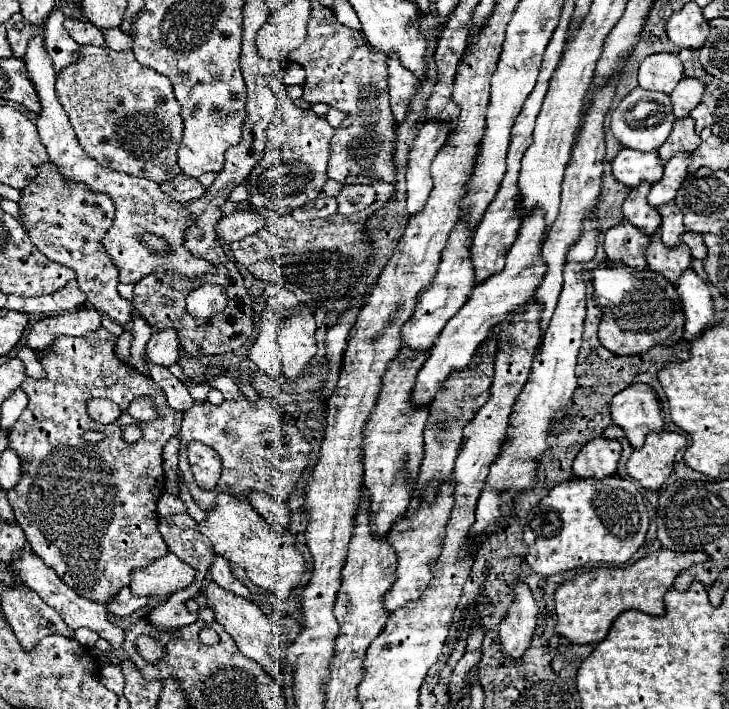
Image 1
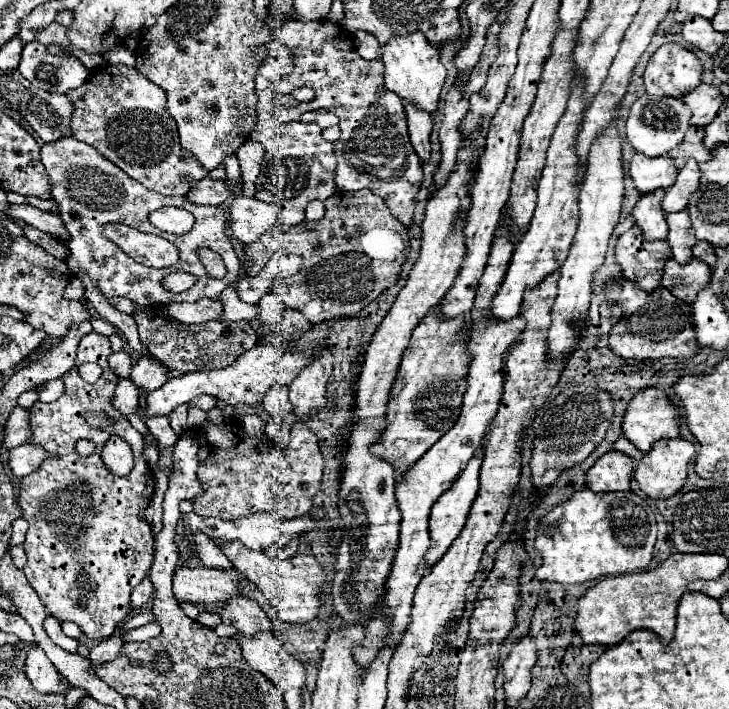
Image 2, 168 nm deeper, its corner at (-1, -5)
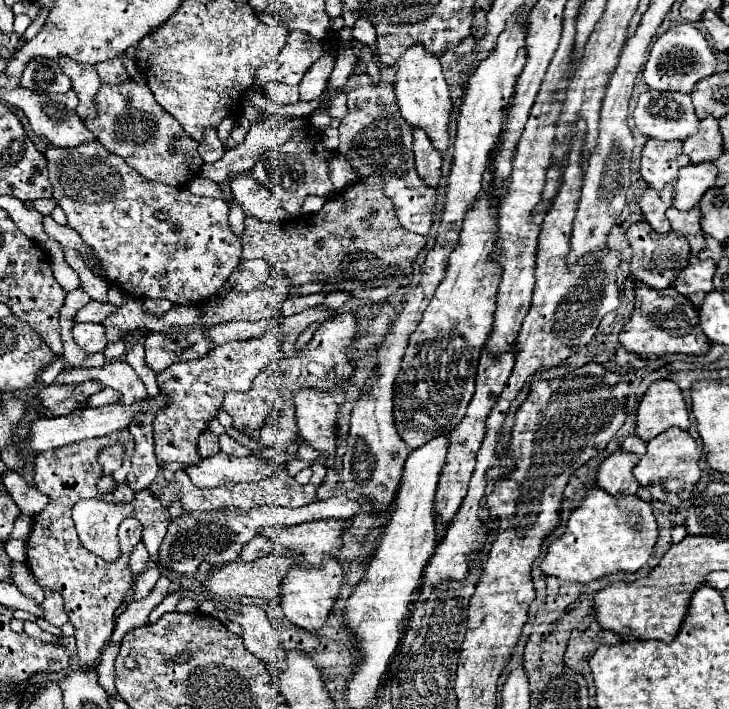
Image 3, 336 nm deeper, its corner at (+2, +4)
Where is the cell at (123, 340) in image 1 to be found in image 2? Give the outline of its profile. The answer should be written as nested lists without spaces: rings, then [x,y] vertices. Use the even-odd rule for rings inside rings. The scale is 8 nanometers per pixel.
[[[114,351],[110,357],[108,357],[108,363],[110,363],[110,369],[118,375],[118,377],[128,377],[130,375],[130,369],[132,369],[132,357],[128,351]]]

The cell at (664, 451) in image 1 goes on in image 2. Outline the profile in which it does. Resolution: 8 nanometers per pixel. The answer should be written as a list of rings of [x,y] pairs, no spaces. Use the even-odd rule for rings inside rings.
[[[684,439],[656,441],[638,463],[634,479],[648,497],[668,499],[682,489],[694,451],[694,445]]]

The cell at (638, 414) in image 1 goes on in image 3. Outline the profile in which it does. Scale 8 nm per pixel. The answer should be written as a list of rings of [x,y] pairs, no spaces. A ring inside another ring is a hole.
[[[657,380],[641,398],[637,412],[635,434],[643,440],[653,440],[667,428],[677,426],[689,430],[689,414],[679,386],[671,380]]]

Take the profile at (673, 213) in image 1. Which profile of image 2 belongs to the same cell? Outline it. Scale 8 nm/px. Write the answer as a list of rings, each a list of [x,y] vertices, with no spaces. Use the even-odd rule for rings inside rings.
[[[686,211],[670,213],[670,215],[666,215],[666,221],[668,221],[668,227],[670,227],[666,241],[670,243],[672,257],[678,263],[688,263],[690,257],[692,257],[690,249],[698,241],[694,237],[694,231],[692,231],[692,225],[690,225],[690,219],[688,219],[688,213]]]

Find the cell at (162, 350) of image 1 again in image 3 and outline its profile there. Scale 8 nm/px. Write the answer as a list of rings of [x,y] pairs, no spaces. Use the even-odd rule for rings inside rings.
[[[111,362],[103,368],[71,368],[57,376],[55,384],[73,384],[85,380],[99,380],[121,394],[121,404],[131,406],[147,396],[147,390],[135,370],[127,362]]]

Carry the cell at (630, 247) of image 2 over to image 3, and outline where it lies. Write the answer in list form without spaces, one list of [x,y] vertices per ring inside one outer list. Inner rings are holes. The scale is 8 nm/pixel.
[[[643,220],[643,222],[633,224],[627,230],[627,238],[629,238],[631,248],[633,248],[633,258],[631,258],[631,274],[633,274],[633,278],[647,284],[647,286],[651,286],[651,288],[655,288],[655,290],[663,290],[663,288],[673,286],[679,272],[683,268],[687,268],[687,264],[689,264],[691,246],[687,244],[687,238],[683,234],[679,234],[679,232],[657,234]]]

